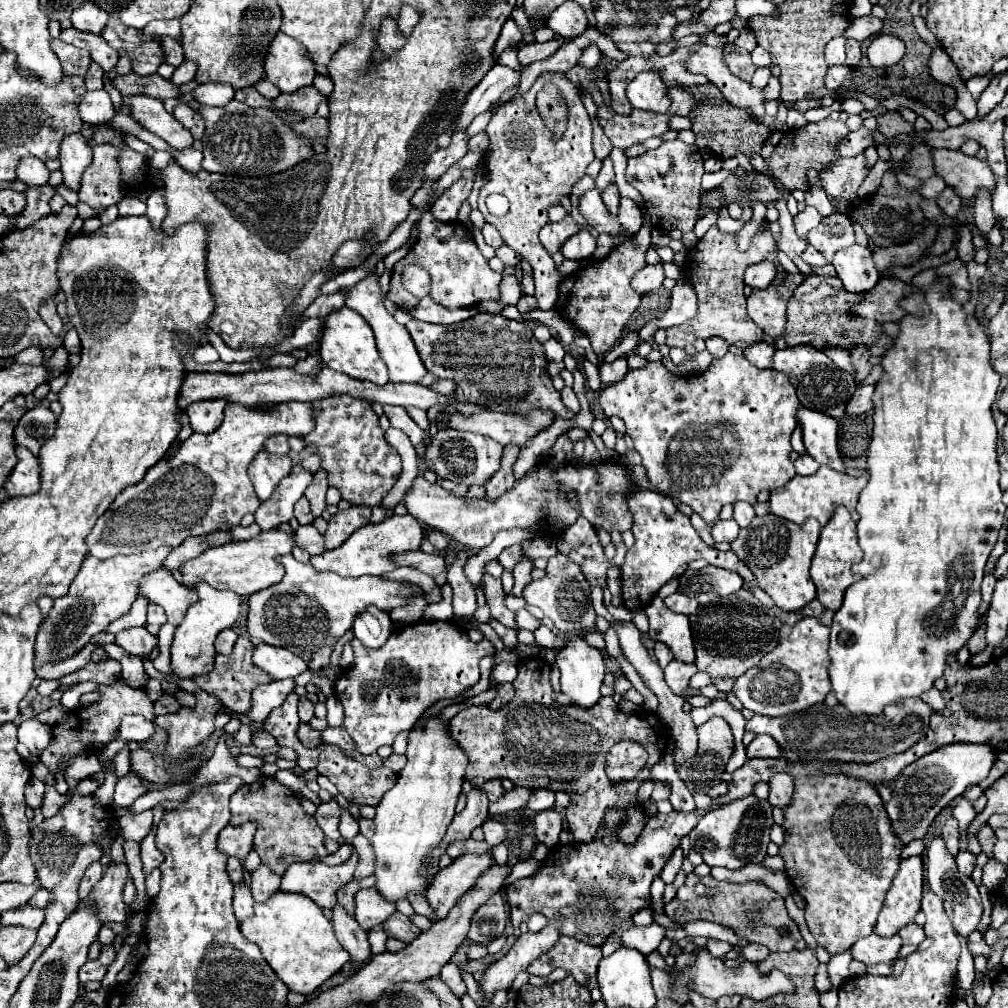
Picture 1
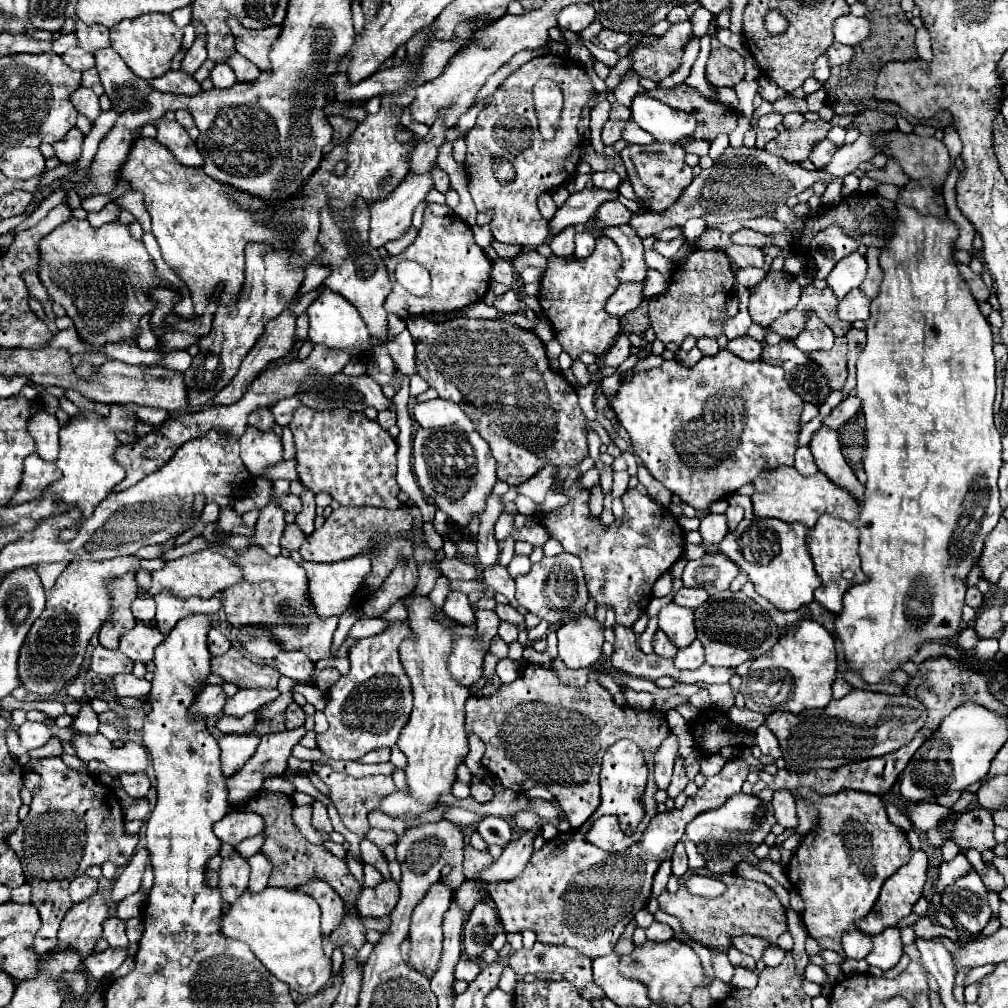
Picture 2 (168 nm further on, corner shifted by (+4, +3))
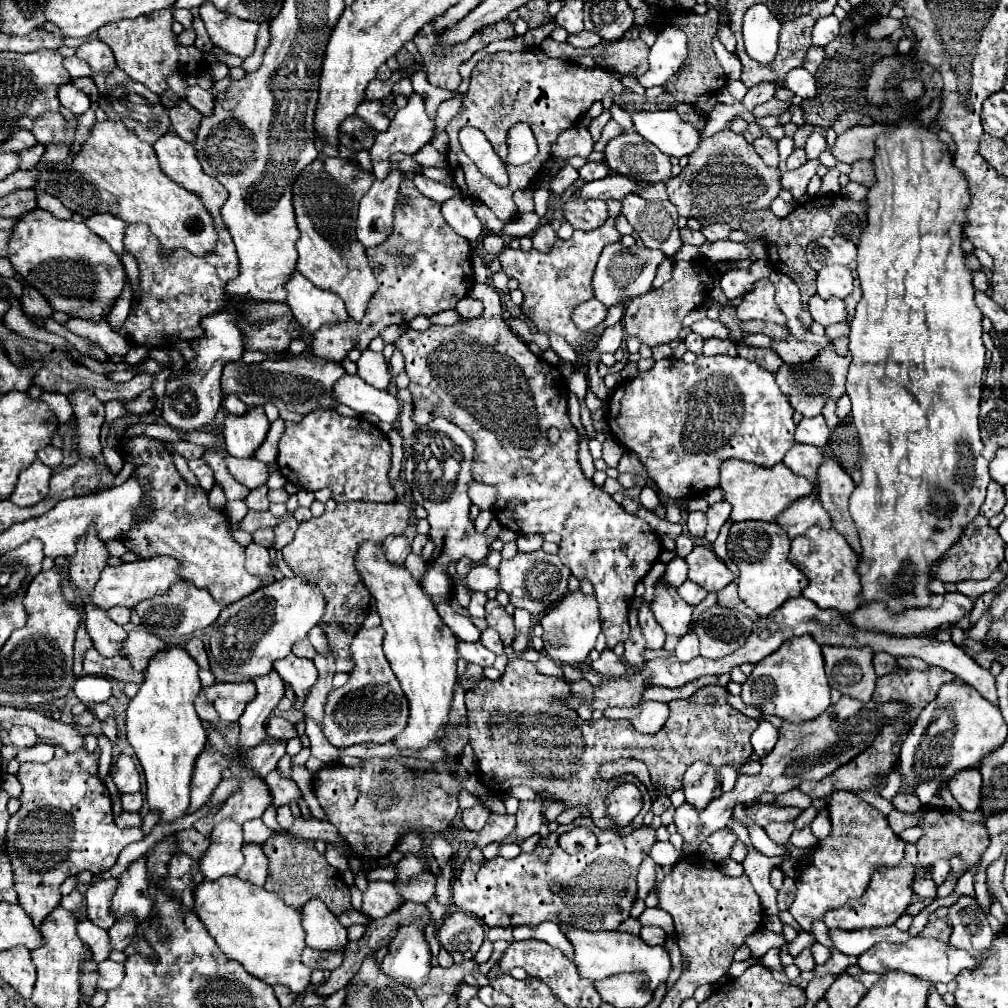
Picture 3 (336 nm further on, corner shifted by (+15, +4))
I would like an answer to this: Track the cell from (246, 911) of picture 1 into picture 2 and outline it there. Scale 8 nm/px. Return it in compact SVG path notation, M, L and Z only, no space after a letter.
M237 852L229 860L223 860L219 888L221 888L223 900L227 904L233 904L241 898L241 894L247 890L247 882L249 882L249 864L247 864L247 860L243 860Z

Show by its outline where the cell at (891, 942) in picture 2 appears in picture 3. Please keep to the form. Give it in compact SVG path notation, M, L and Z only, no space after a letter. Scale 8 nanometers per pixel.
M914 937L914 939L908 939L906 943L900 943L900 945L878 943L878 945L870 947L866 953L862 953L858 957L858 967L862 971L872 971L872 973L884 973L886 969L898 969L898 971L906 971L910 975L928 979L932 983L938 983L938 981L950 983L952 979L956 979L956 975L962 969L974 969L980 961L982 961L982 955L972 957L962 949L952 949L948 943L926 939L926 937Z

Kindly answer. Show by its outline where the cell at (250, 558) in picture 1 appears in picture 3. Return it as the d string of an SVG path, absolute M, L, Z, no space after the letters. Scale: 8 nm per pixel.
M154 557L154 559L138 559L132 563L120 563L114 567L104 567L104 573L100 573L100 581L96 583L96 589L92 591L92 601L100 605L100 609L108 611L112 607L136 607L144 599L152 599L156 593L166 593L170 585L178 583L180 577L176 571L180 565L172 557Z

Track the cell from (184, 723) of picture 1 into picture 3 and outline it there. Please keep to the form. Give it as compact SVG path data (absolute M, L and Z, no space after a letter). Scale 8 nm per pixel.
M254 681L218 683L212 687L204 687L204 697L210 703L214 703L218 697L232 697L236 701L248 703L248 701L252 701L252 697L256 697L256 685L254 685Z

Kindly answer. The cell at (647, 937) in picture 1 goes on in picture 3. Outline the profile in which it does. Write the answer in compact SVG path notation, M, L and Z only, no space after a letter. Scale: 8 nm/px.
M642 927L640 937L642 937L644 943L648 943L648 945L664 945L666 933L664 933L660 927Z

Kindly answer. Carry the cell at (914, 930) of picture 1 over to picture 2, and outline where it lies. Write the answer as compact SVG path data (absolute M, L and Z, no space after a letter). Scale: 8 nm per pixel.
M921 916L917 922L909 924L909 928L915 932L917 938L925 938L925 940L929 940L933 936L947 936L951 940L959 940L957 930L949 930L949 928L945 928L941 924L931 924L931 920L927 916Z

